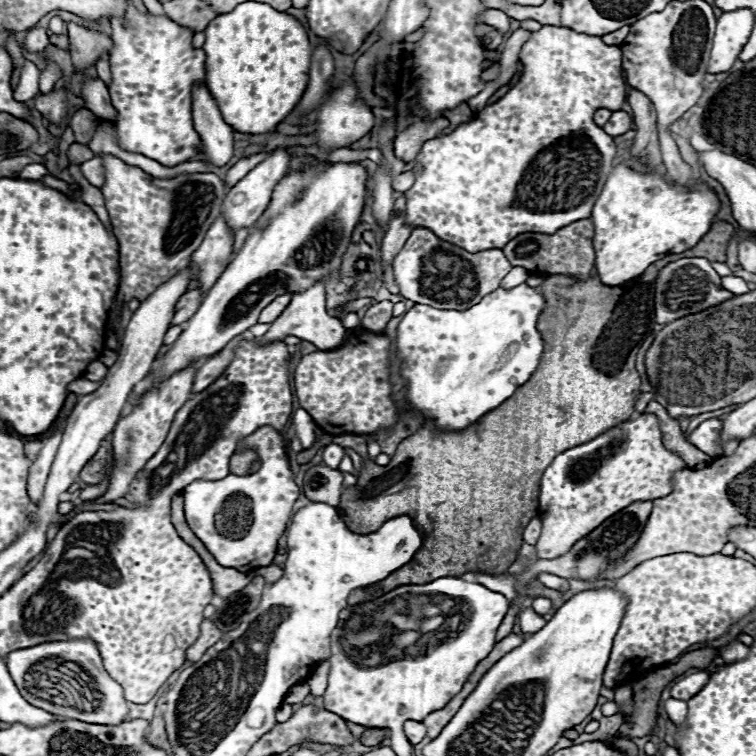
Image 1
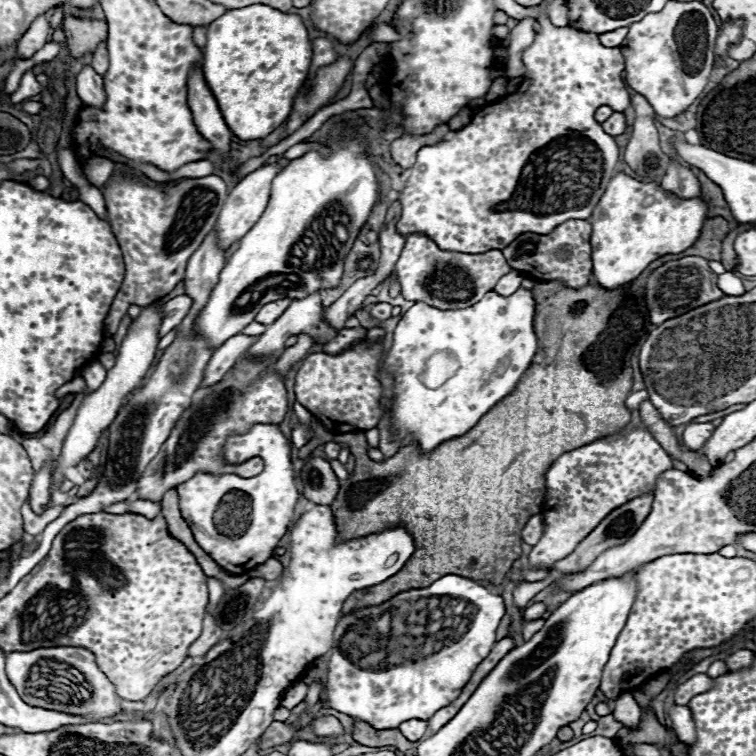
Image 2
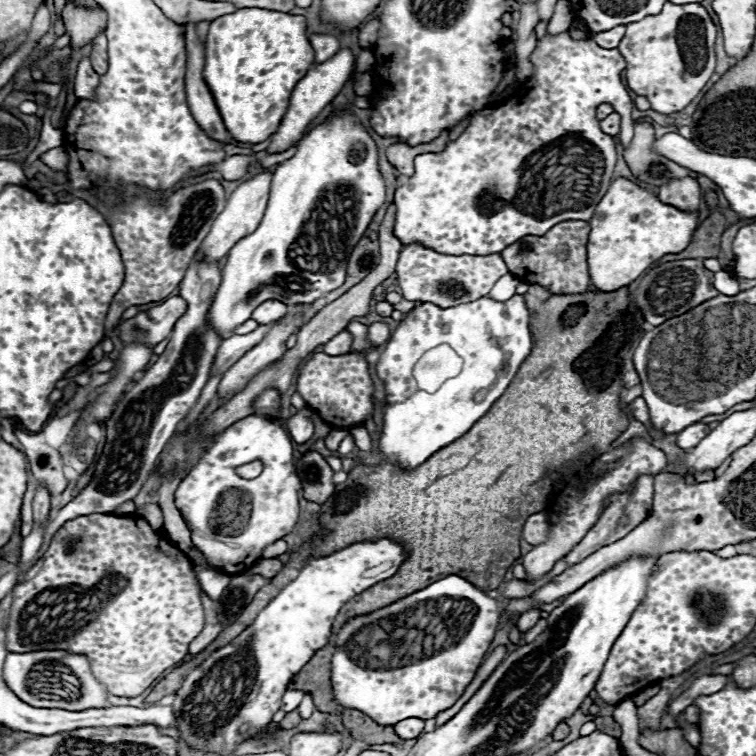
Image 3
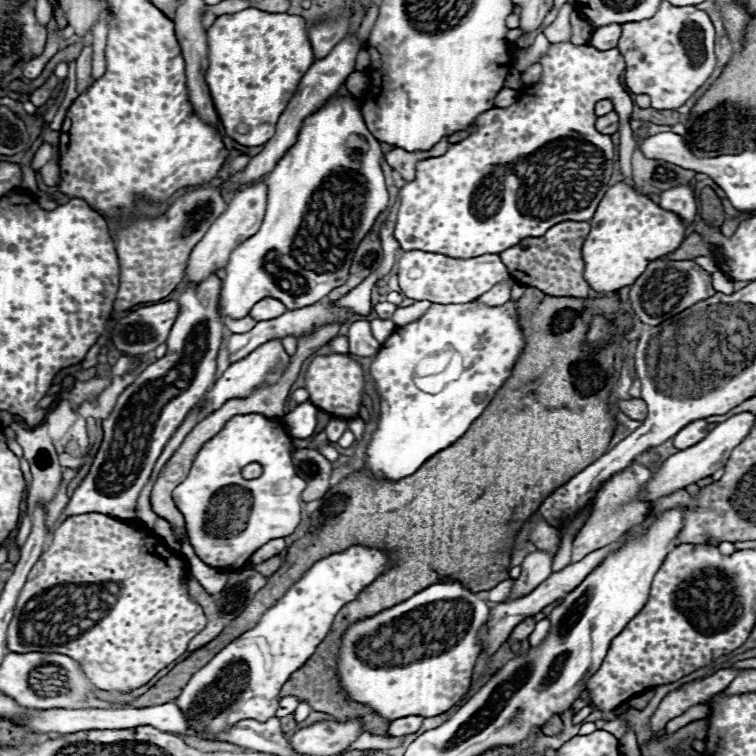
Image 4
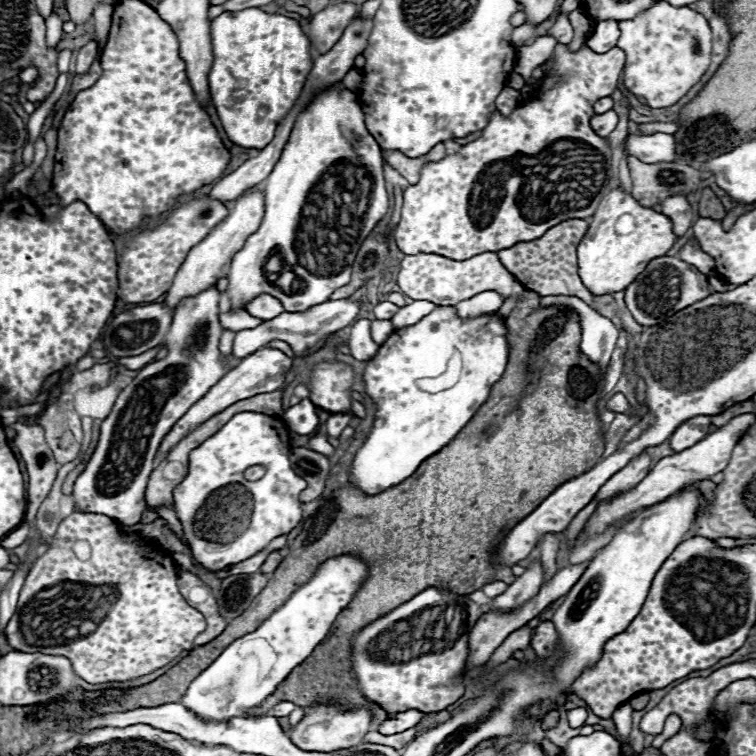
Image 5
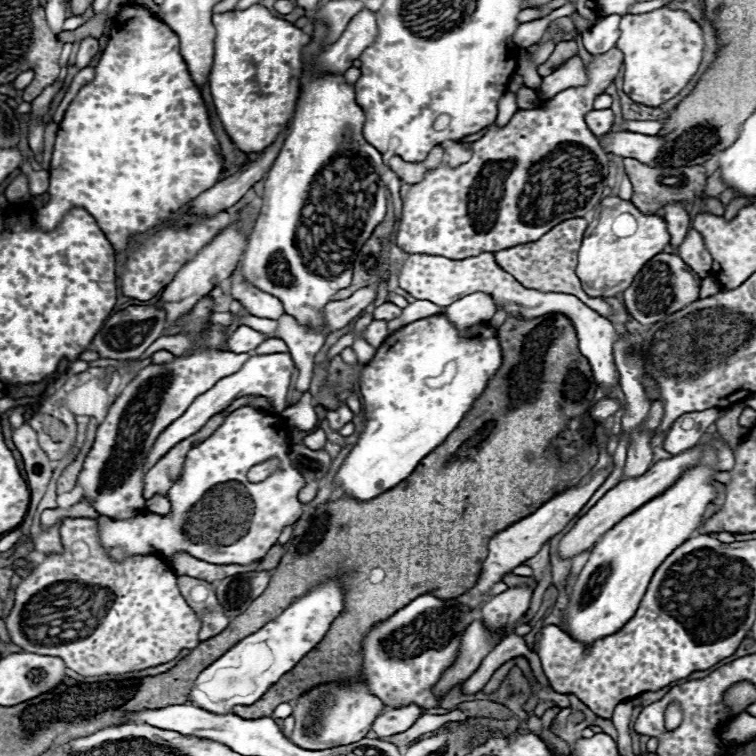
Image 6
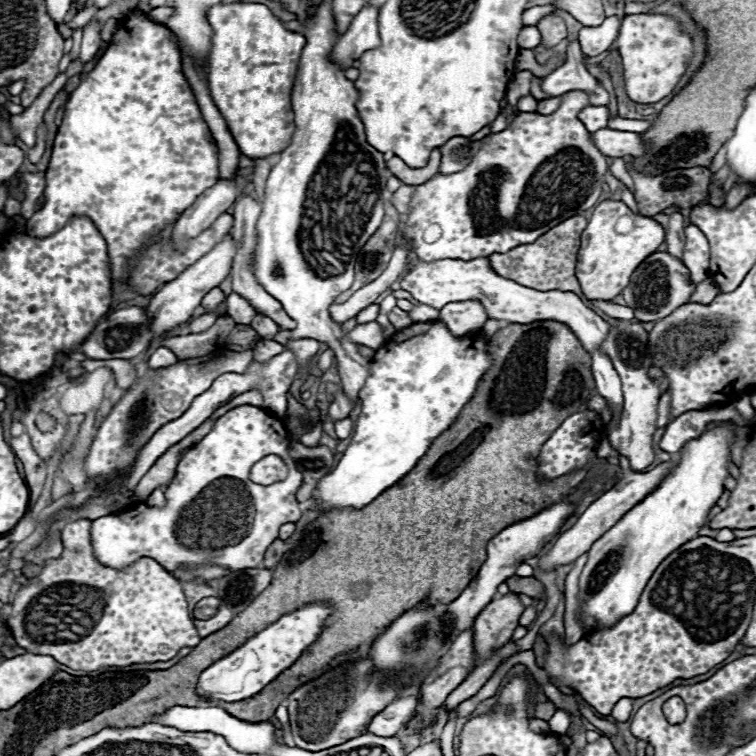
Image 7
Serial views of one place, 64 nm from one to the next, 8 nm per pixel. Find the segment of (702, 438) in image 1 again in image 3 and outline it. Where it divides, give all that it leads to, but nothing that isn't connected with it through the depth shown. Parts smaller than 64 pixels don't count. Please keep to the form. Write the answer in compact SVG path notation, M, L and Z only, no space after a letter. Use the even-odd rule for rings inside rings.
M694 422L694 424L686 426L682 432L678 432L676 444L678 444L680 448L684 448L684 450L690 450L690 448L696 446L708 432L710 432L708 424L704 424L704 422Z

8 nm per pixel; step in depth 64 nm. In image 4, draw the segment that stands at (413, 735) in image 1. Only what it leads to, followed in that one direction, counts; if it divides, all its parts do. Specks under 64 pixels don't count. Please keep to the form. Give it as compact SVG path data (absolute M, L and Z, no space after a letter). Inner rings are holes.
M404 716L404 718L398 718L396 722L390 722L388 726L388 734L390 736L406 736L406 734L412 734L416 732L420 726L422 726L422 720L420 716Z

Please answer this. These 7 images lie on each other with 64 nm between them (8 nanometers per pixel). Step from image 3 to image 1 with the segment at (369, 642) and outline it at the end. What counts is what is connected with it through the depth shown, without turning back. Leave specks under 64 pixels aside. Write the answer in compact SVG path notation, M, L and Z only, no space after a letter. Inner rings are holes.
M458 576L436 578L430 584L408 584L340 612L336 630L332 632L332 656L328 688L324 692L324 708L366 728L402 730L406 720L422 722L432 710L446 706L468 680L476 662L484 660L492 650L496 630L508 612L508 600Z

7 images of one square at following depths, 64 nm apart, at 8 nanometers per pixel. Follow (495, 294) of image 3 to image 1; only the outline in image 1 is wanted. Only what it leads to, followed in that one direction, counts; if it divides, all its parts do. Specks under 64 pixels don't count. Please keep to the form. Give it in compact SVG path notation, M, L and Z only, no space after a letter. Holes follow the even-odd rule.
M514 266L508 274L506 274L506 278L500 282L500 288L504 288L504 290L510 290L512 286L520 286L520 284L524 284L526 282L526 278L530 276L530 272L528 270L524 270L524 268L520 268L520 266Z

